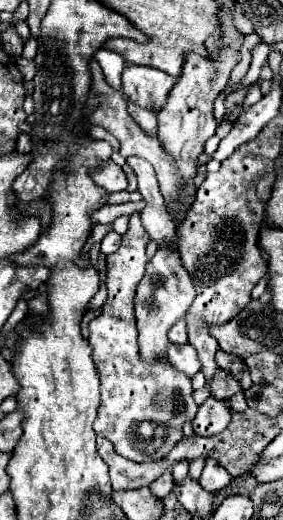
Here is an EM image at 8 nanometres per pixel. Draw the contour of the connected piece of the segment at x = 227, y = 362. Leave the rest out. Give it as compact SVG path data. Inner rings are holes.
M219 349L215 359L217 359L217 365L219 365L221 369L225 369L227 373L231 373L231 375L241 383L243 389L249 389L249 387L251 387L249 369L245 367L245 363L243 363L241 357L237 357L237 355L229 355L229 353L225 353L225 351Z

